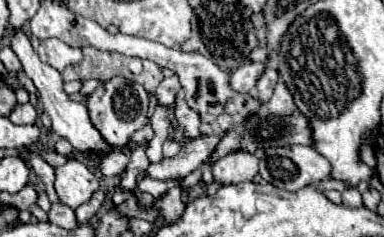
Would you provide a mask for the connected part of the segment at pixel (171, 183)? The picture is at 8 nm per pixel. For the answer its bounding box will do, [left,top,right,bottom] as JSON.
[138,177,180,197]

